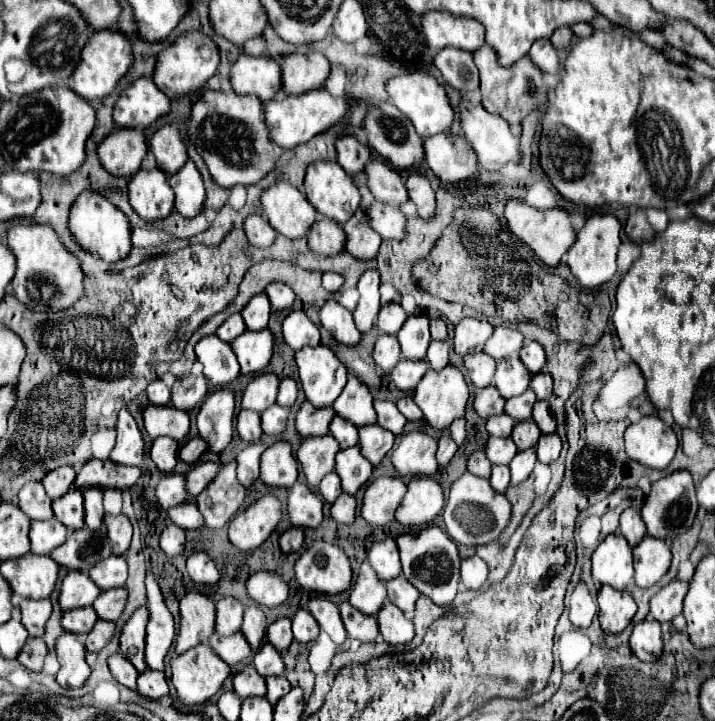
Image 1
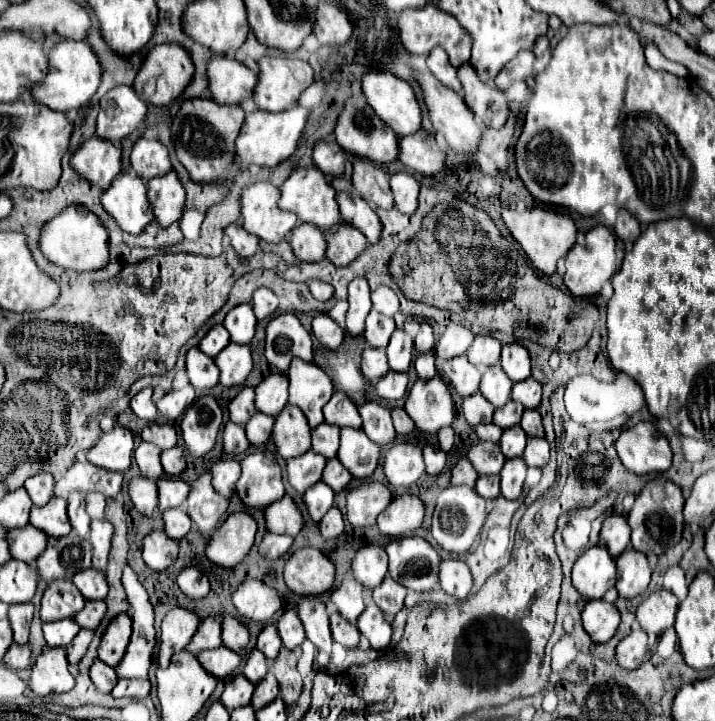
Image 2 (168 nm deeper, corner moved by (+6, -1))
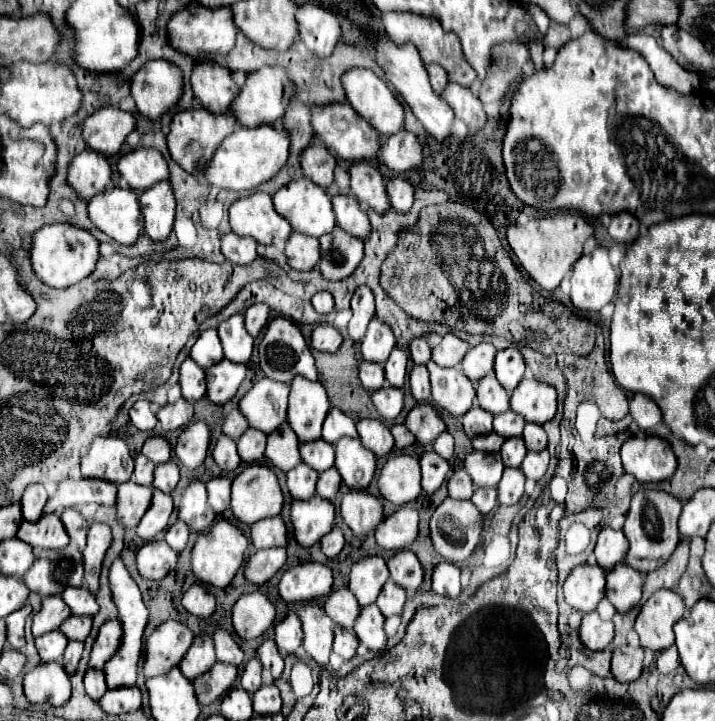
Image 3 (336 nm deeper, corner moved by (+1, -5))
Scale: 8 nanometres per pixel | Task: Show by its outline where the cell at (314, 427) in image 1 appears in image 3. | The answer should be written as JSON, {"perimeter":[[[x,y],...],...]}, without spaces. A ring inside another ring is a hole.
{"perimeter":[[[283,423],[277,431],[273,431],[267,437],[267,449],[265,449],[265,459],[271,467],[289,471],[301,463],[299,457],[299,441],[289,423]]]}

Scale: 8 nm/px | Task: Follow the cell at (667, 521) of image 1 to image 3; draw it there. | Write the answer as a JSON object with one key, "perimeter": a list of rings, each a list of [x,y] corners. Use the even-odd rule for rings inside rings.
{"perimeter":[[[657,489],[637,491],[631,499],[631,507],[623,525],[623,533],[629,541],[629,549],[623,561],[633,569],[641,571],[643,575],[659,569],[673,555],[679,543],[679,531],[677,531],[679,515],[681,515],[681,501],[675,499],[673,495]]]}

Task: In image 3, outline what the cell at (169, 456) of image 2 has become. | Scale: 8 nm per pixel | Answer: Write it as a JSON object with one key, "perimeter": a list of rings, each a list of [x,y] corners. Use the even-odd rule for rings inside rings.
{"perimeter":[[[167,461],[167,463],[155,467],[151,485],[153,485],[153,489],[159,489],[163,493],[171,493],[175,489],[177,481],[179,481],[179,467],[173,461]]]}

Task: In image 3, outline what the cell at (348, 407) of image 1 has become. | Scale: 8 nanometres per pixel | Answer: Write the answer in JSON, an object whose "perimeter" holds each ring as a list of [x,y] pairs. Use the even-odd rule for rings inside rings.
{"perimeter":[[[329,409],[323,423],[323,439],[327,443],[337,443],[341,437],[357,437],[357,429],[351,417],[339,409]]]}

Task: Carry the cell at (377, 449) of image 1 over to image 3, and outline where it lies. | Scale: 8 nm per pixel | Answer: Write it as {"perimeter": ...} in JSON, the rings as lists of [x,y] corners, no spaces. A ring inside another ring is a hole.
{"perimeter":[[[339,439],[335,443],[335,469],[349,489],[365,489],[375,473],[375,455],[359,439]]]}

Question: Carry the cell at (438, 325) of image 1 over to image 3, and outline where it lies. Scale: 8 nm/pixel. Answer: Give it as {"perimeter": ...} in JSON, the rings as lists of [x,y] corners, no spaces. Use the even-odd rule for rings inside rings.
{"perimeter":[[[423,337],[411,341],[409,353],[411,353],[411,359],[415,365],[425,365],[431,359],[431,347],[427,345],[427,341]]]}

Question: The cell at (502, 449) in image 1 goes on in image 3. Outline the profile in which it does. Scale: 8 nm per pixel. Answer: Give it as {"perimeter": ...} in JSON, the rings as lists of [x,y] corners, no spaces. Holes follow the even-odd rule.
{"perimeter":[[[487,451],[469,453],[463,461],[463,467],[475,487],[497,487],[505,469],[501,463],[501,455]]]}

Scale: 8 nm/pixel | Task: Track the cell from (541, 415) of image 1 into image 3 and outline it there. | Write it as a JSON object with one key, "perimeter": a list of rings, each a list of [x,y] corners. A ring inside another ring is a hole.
{"perimeter":[[[527,423],[525,431],[523,431],[523,439],[525,439],[525,447],[529,451],[541,451],[547,447],[547,435],[545,435],[541,425]]]}

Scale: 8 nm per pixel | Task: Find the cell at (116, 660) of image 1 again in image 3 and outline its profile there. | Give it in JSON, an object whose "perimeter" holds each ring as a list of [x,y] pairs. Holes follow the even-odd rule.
{"perimeter":[[[87,669],[85,673],[85,691],[91,699],[101,699],[101,695],[107,691],[107,685],[105,685],[105,675],[101,669]]]}

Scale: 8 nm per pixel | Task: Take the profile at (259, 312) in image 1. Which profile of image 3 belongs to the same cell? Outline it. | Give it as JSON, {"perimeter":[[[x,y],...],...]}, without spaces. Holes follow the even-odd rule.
{"perimeter":[[[233,315],[219,327],[219,339],[223,347],[223,357],[233,363],[247,363],[253,351],[253,337],[245,331],[243,315]]]}

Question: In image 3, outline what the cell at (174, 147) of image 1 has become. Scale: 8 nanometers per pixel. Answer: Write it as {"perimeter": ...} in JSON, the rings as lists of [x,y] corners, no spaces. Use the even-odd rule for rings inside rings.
{"perimeter":[[[135,149],[117,161],[119,177],[137,193],[169,179],[169,167],[157,149]]]}

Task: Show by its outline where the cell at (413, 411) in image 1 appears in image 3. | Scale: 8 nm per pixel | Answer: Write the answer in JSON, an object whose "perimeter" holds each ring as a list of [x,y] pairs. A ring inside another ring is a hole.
{"perimeter":[[[393,425],[393,427],[391,427],[391,433],[393,433],[393,439],[395,439],[395,447],[397,447],[399,451],[415,443],[415,437],[409,435],[409,431],[407,431],[405,425]]]}

